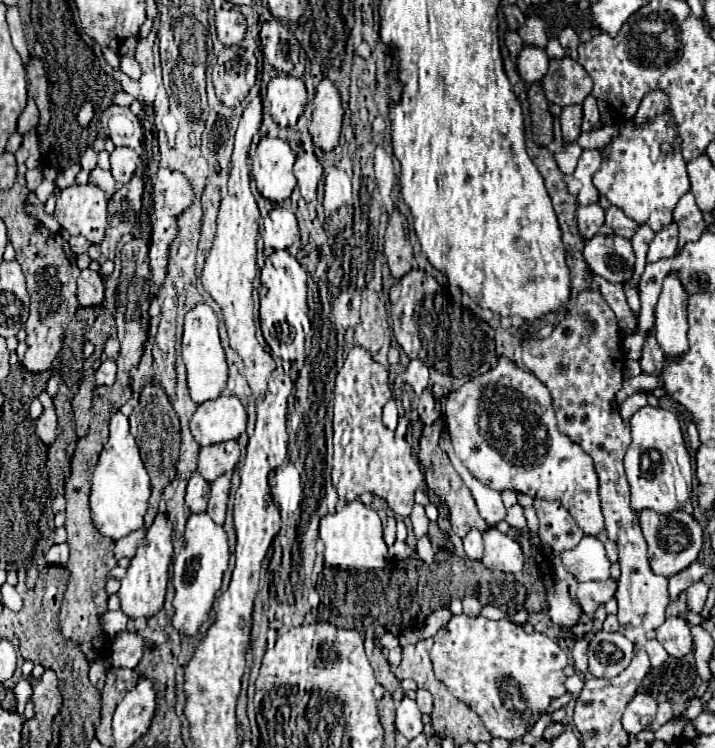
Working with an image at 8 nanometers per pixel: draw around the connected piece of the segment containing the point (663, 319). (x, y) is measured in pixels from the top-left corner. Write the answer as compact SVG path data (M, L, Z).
M668 275L656 309L656 341L664 357L684 357L688 351L688 313L686 313L686 291L676 275Z

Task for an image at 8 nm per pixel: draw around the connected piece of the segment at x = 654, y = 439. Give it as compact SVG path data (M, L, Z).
M646 405L632 415L630 427L632 427L632 443L624 457L624 469L632 491L632 505L630 505L632 511L640 513L644 509L652 509L656 513L672 513L676 509L682 509L684 505L678 505L674 495L676 491L674 485L676 479L682 477L688 485L688 491L692 491L692 465L676 413L666 411L662 407Z

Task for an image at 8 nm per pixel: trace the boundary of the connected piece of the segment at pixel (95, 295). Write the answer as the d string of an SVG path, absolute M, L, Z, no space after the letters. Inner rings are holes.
M84 269L78 277L78 301L82 307L98 307L104 299L104 281L100 273Z

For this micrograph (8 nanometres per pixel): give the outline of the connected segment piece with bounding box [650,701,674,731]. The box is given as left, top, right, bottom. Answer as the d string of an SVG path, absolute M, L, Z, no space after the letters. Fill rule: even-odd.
M662 701L660 705L658 705L658 713L656 713L656 721L652 723L652 731L656 731L658 727L662 727L664 723L668 723L670 719L674 717L674 713L672 713L672 703L670 701Z

